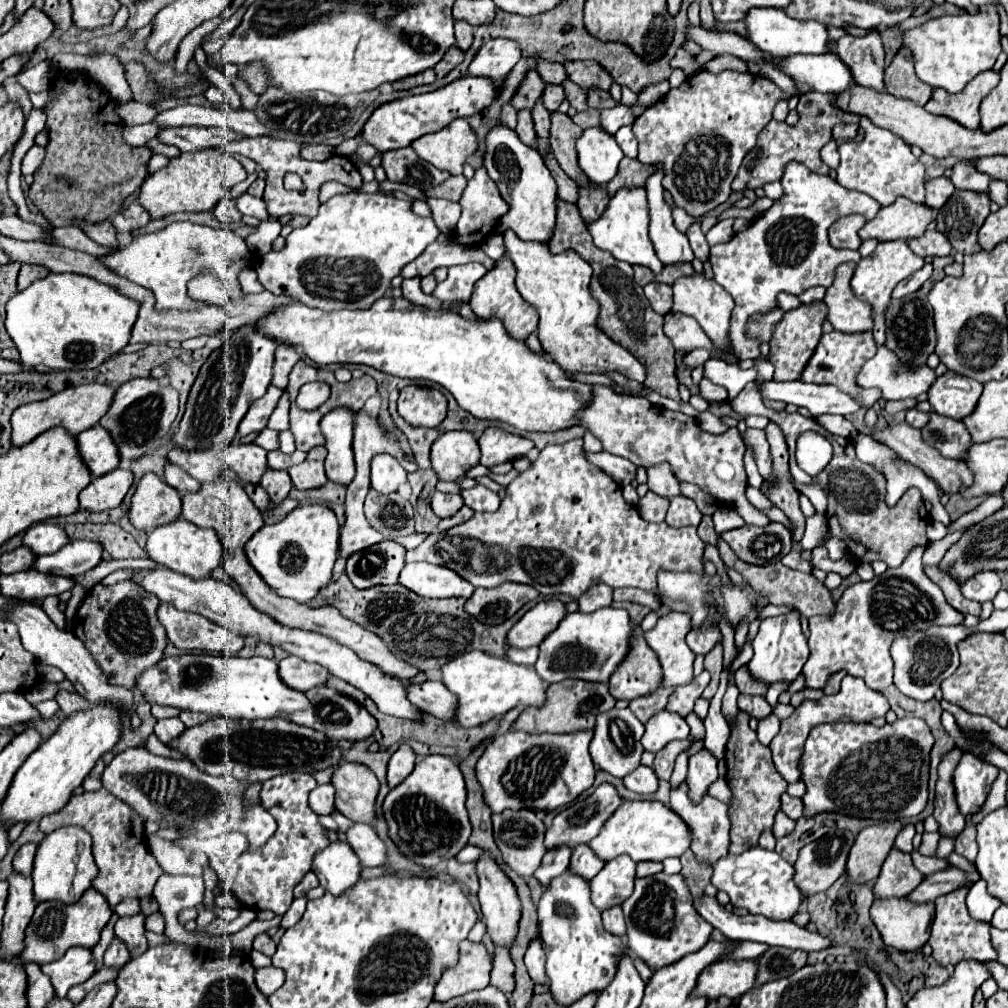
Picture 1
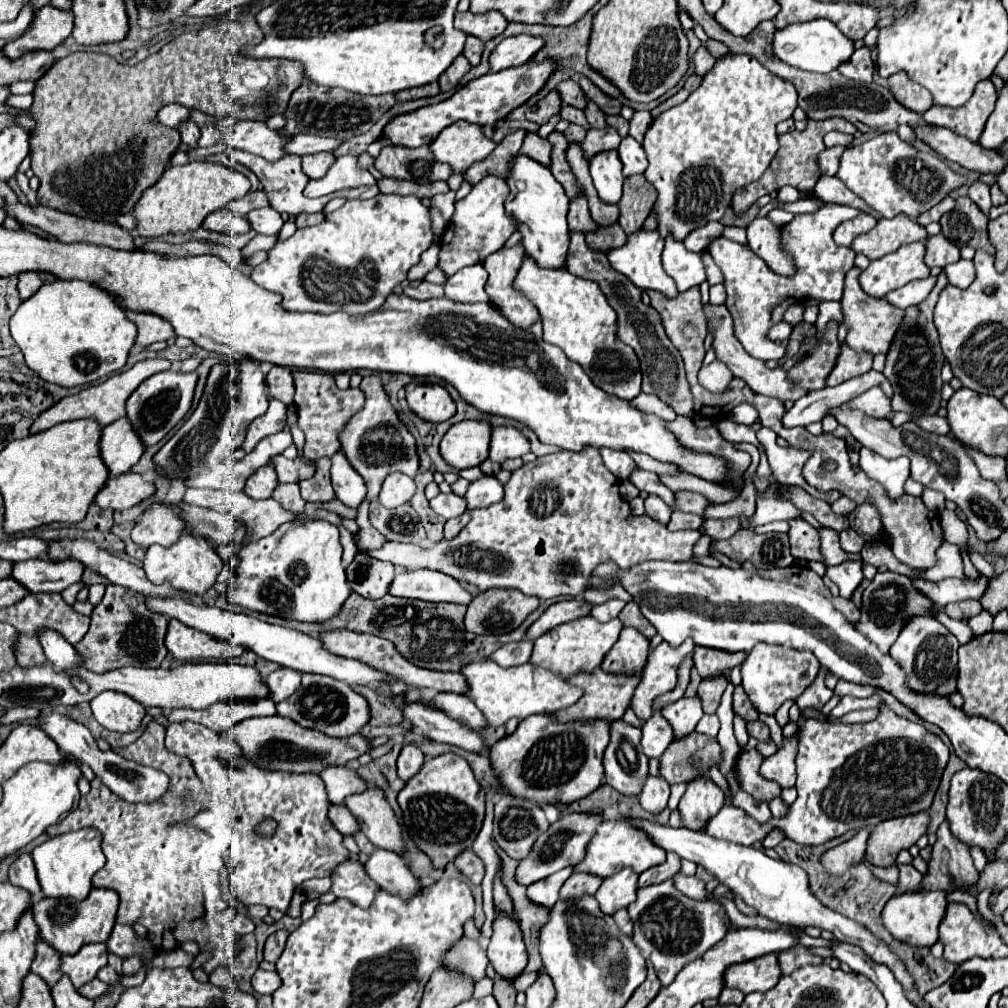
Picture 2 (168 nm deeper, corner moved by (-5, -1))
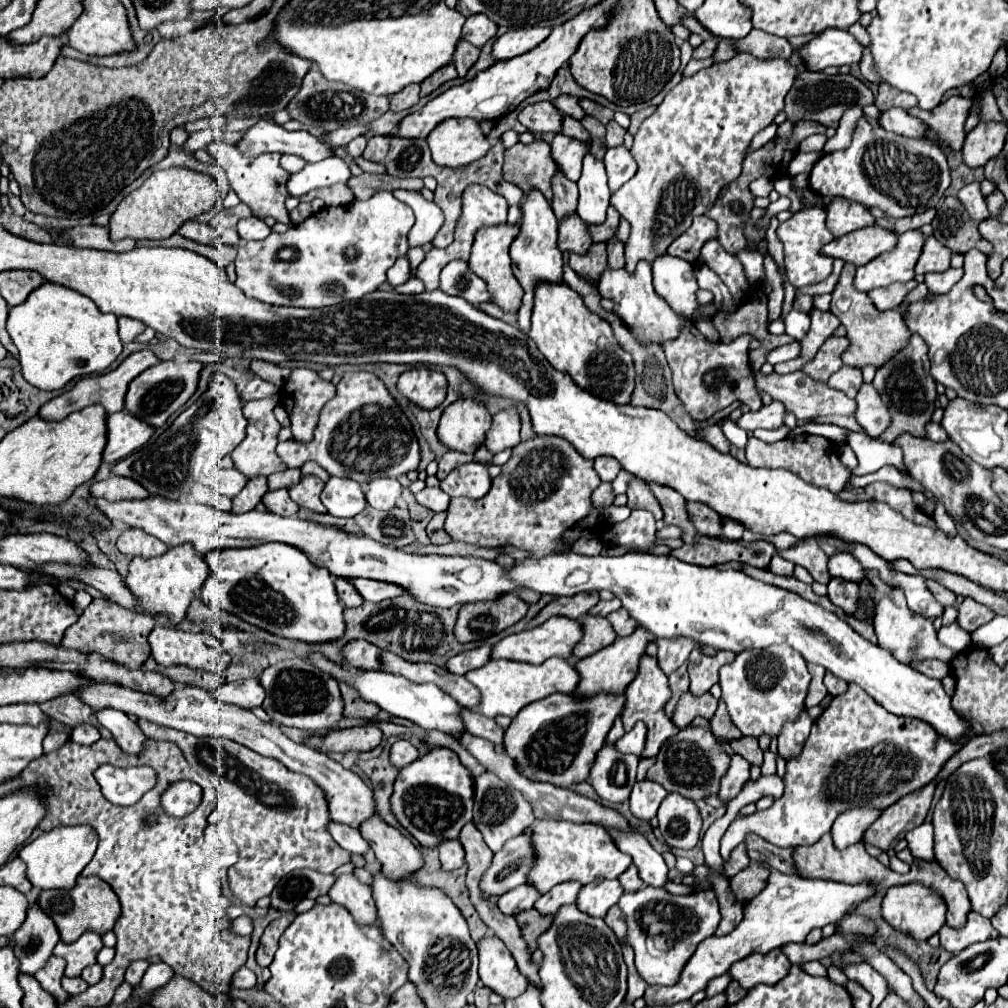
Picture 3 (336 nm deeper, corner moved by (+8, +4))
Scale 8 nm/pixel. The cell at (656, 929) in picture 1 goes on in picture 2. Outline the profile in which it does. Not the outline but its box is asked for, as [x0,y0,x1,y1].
[627,878,729,986]

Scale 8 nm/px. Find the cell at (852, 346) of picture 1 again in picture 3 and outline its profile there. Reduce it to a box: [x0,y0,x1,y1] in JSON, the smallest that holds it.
[828,365,862,399]

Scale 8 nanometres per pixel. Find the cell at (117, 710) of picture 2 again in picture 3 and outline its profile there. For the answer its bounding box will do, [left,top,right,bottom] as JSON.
[96,709,148,755]

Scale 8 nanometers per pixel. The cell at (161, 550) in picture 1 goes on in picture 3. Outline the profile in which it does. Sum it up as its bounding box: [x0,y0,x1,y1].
[126,545,208,625]

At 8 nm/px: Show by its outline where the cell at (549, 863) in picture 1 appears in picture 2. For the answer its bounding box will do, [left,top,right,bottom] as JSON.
[527,866,575,908]

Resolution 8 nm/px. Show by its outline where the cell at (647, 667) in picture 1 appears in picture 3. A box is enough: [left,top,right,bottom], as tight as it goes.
[572,615,616,659]

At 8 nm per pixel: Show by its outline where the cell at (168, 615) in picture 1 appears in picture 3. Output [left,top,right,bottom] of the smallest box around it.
[148,625,230,673]

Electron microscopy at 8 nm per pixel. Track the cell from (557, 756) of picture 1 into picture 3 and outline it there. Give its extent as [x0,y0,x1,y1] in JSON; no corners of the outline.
[504,693,624,787]

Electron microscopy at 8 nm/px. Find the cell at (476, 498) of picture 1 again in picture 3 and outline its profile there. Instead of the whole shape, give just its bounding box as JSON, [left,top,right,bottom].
[440,461,490,499]

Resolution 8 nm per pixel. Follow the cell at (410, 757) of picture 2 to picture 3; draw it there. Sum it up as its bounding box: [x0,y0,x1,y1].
[390,741,420,769]

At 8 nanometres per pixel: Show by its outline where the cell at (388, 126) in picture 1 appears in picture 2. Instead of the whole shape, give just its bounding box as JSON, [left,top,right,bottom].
[383,60,555,148]

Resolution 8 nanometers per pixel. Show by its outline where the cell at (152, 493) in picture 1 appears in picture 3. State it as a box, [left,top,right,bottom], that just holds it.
[118,529,168,557]

